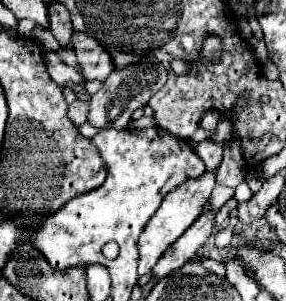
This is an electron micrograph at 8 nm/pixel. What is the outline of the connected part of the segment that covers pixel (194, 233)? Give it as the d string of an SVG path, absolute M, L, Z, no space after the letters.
M212 211L200 215L198 221L194 221L194 225L190 225L186 233L178 237L178 241L174 241L170 249L166 249L166 253L160 257L160 261L152 269L152 283L156 283L160 277L168 275L174 269L180 269L184 263L188 263L198 253L198 249L212 235L212 221L214 221Z

